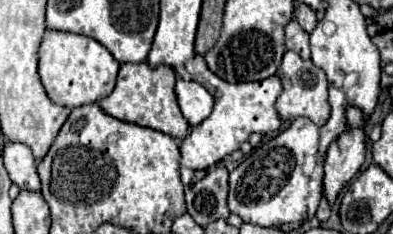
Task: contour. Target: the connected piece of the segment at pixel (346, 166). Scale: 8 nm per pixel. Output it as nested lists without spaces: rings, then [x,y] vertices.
[[[348,107],[348,131],[338,137],[326,153],[324,161],[324,197],[334,205],[344,185],[360,171],[364,163],[364,119],[354,107]]]

